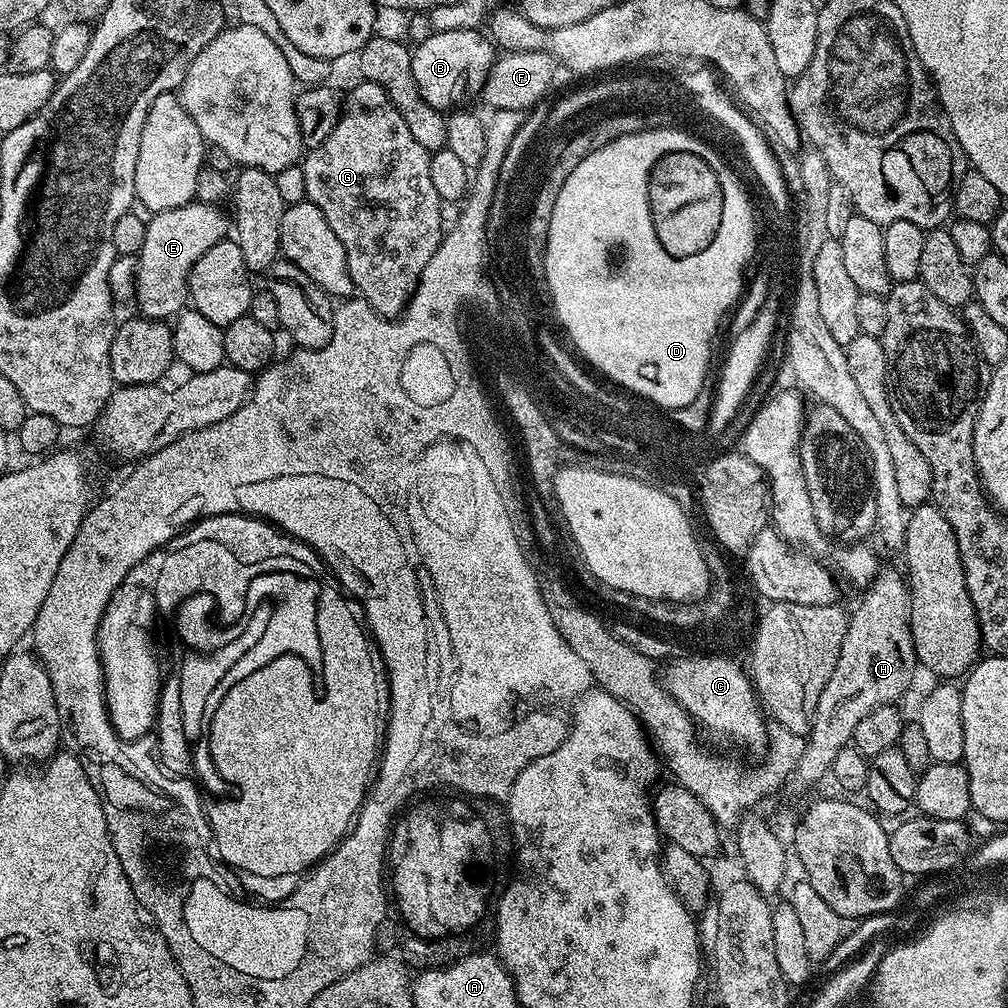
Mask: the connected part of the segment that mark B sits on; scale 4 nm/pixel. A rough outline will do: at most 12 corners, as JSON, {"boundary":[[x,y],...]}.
{"boundary":[[472,26],[432,32],[412,53],[430,106],[483,89],[498,52]]}

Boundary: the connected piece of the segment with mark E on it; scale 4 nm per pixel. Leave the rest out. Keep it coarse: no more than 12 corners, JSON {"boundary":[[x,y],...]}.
{"boundary":[[215,204],[147,221],[134,305],[167,321],[189,303],[188,275],[229,235]]}

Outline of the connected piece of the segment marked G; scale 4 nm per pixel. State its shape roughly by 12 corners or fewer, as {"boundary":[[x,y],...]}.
{"boundary":[[365,80],[303,157],[353,289],[396,318],[443,238],[430,154]]}

